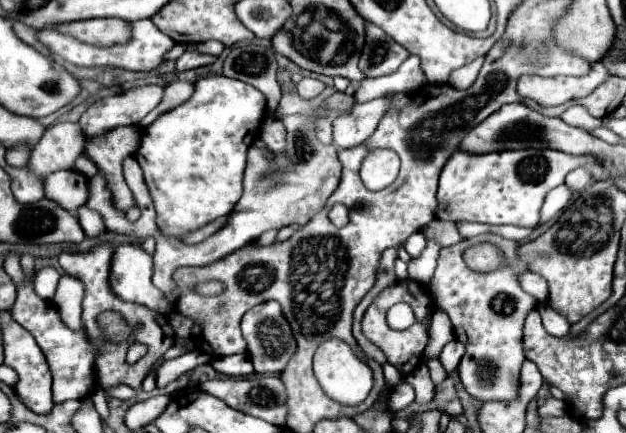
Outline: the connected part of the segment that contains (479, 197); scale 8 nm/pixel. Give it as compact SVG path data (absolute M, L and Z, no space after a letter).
M523 149L487 155L467 155L455 151L441 169L437 189L439 221L451 223L489 223L489 225L519 225L535 227L541 217L545 195L557 185L565 183L565 175L577 167L589 165L593 157L565 155L553 149Z

